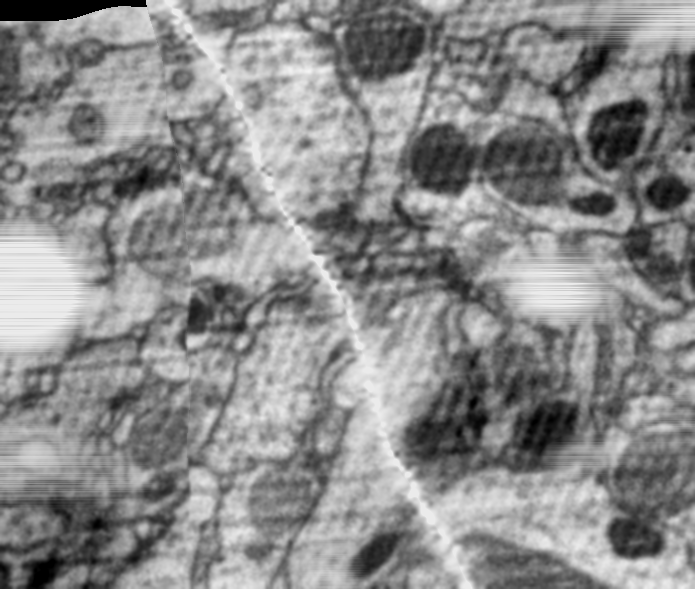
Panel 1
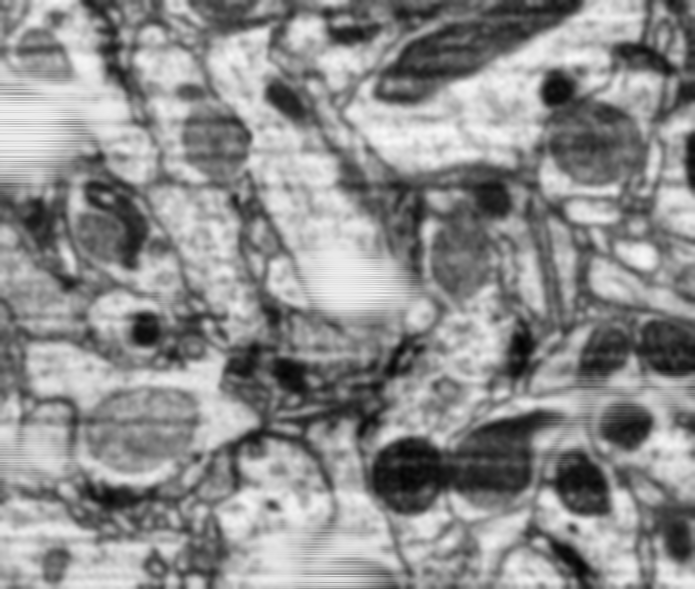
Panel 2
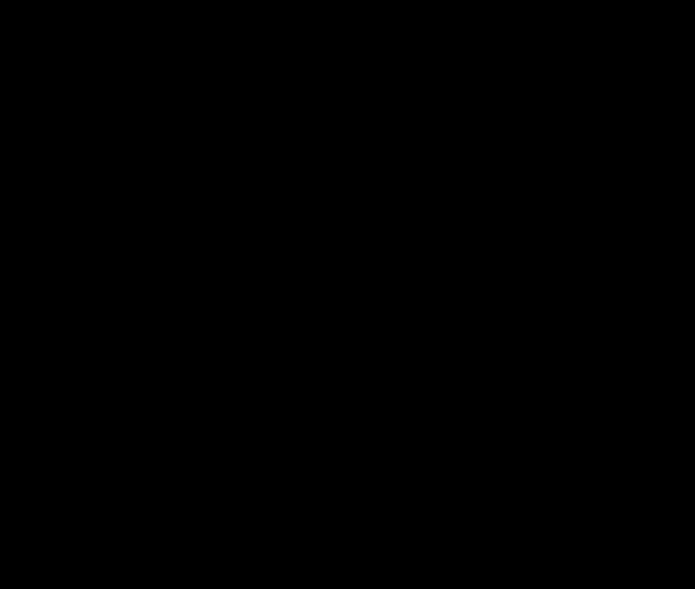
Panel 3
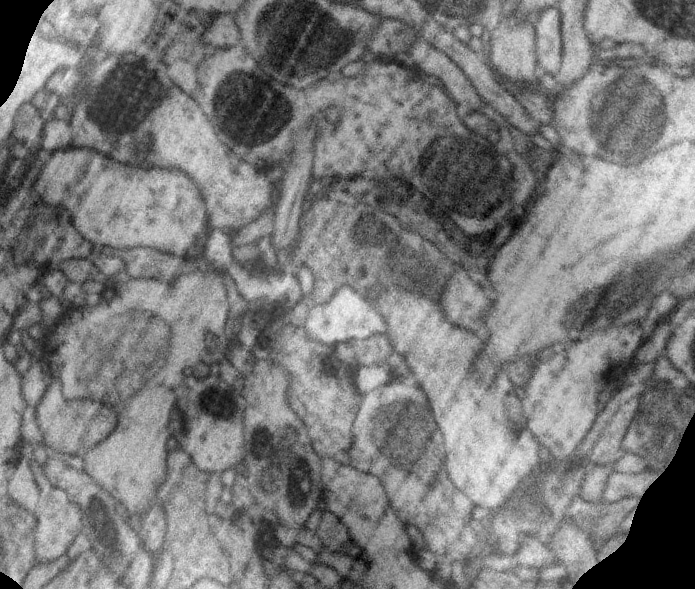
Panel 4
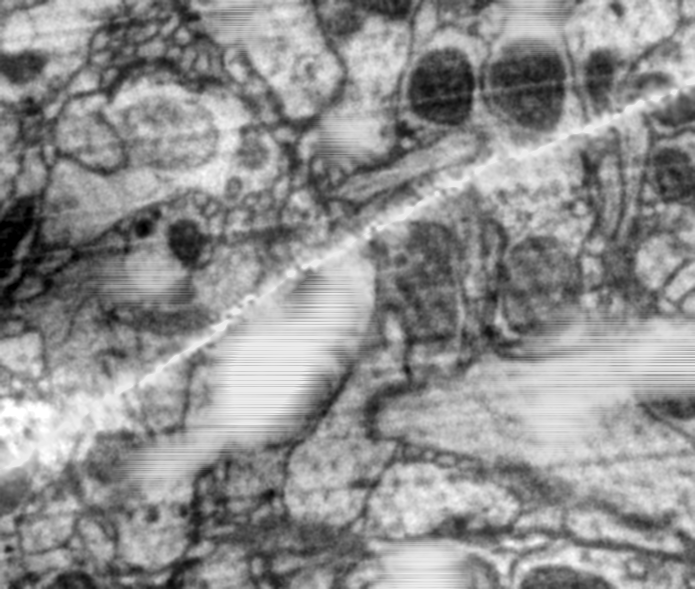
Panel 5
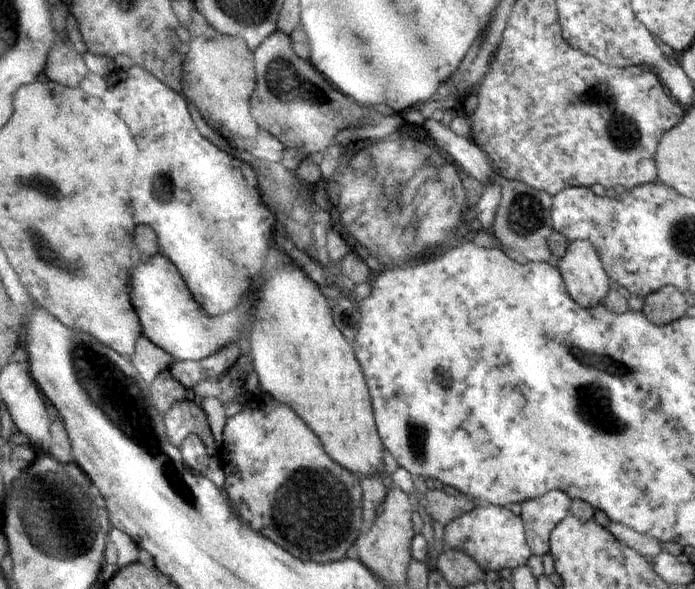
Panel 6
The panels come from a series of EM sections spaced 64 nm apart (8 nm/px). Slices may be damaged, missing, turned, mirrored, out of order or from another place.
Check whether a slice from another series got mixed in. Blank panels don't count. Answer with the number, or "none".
6

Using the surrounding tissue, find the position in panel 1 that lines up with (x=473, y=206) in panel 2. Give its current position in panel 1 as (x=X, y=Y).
(x=533, y=424)

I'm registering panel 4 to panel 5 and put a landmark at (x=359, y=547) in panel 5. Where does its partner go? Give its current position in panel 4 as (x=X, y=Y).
(x=565, y=474)

